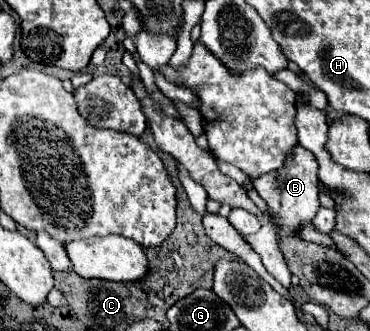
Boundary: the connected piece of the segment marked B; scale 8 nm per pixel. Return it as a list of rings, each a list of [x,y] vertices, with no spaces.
[[[301,145],[295,147],[293,151],[293,157],[277,171],[269,171],[265,175],[259,175],[257,179],[253,179],[253,185],[255,189],[259,191],[261,199],[267,203],[267,209],[269,209],[269,217],[271,221],[279,227],[279,235],[297,235],[297,231],[305,225],[305,223],[311,223],[317,209],[319,209],[319,177],[317,177],[317,161],[313,159],[313,153],[311,151],[305,151]]]

